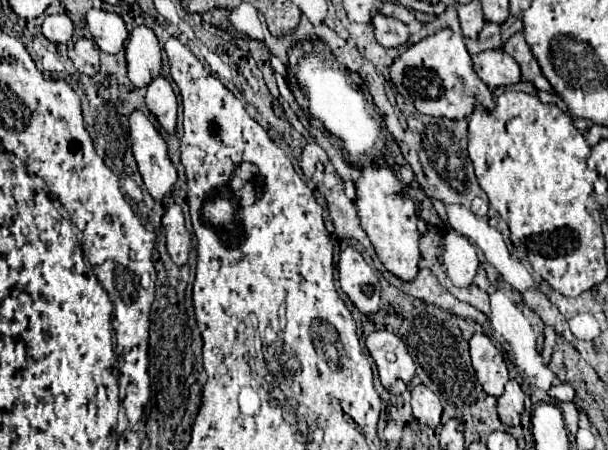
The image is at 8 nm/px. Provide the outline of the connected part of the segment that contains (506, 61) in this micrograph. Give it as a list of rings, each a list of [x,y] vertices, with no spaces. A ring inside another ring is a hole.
[[[503,49],[481,51],[479,55],[473,57],[473,67],[475,67],[475,73],[479,75],[479,79],[489,89],[507,87],[507,85],[515,85],[521,81],[517,61]]]

